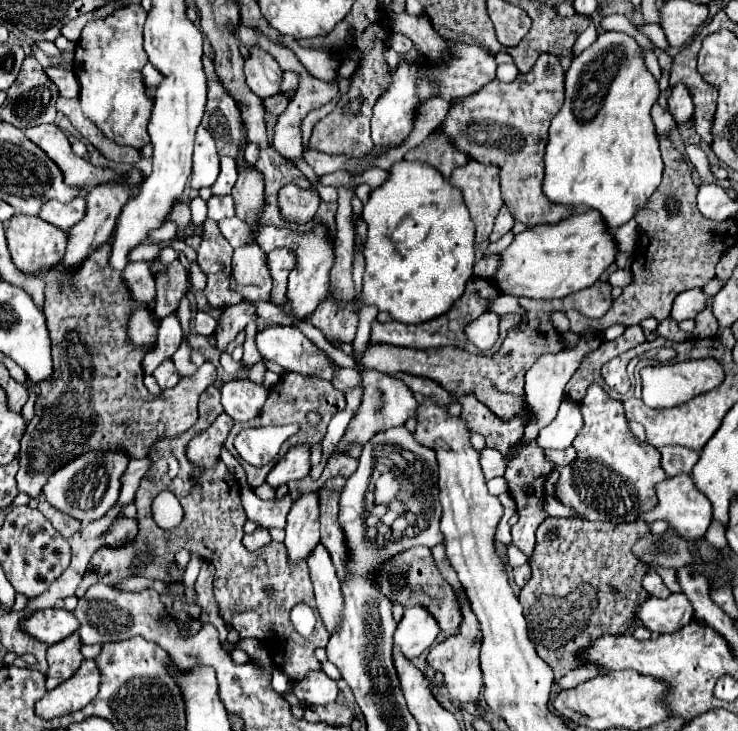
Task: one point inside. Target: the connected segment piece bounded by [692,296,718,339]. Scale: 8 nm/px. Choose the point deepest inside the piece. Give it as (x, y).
(706, 325)

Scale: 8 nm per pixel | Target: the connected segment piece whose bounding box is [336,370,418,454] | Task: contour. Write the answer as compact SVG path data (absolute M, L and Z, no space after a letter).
M366 370L364 372L364 398L362 398L362 406L356 410L354 418L348 424L348 432L342 438L340 446L336 448L336 454L344 454L346 446L350 442L358 442L358 444L366 444L376 432L392 428L392 426L404 426L404 422L408 418L412 418L416 414L418 402L414 400L412 392L408 390L408 386L404 386L404 382L400 382L394 376L382 374L378 370Z

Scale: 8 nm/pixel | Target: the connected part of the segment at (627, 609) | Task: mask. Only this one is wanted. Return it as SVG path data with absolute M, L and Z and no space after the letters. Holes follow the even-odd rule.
M548 518L536 532L534 554L528 558L532 568L532 578L520 592L520 604L524 608L524 618L528 620L528 636L536 644L538 656L552 666L554 678L564 676L570 668L578 668L576 652L582 646L590 646L596 638L604 634L620 636L634 626L634 608L648 598L642 588L642 576L648 568L632 556L632 544L640 534L648 532L648 524L630 522L612 526L610 522L590 522L590 520L568 520L568 518ZM554 532L556 538L550 540L548 534Z

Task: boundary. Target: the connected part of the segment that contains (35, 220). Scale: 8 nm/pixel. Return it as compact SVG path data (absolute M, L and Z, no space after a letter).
M26 214L12 216L6 226L6 240L8 240L8 250L12 254L14 266L22 270L24 274L36 274L38 270L50 270L50 266L62 260L62 254L66 250L66 232L58 230L56 226L48 222L42 222L42 218L38 216L26 216Z

